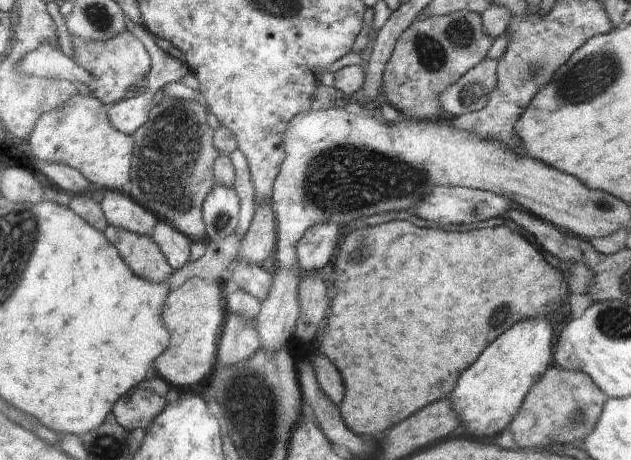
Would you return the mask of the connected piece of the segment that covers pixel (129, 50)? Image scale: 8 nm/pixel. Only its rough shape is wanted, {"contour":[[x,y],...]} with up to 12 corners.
{"contour":[[128,30],[107,41],[71,35],[89,89],[107,105],[147,77],[149,55]]}

